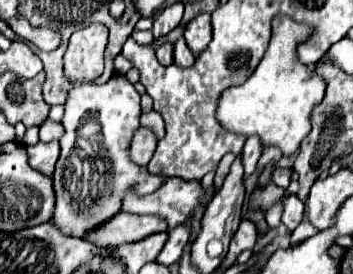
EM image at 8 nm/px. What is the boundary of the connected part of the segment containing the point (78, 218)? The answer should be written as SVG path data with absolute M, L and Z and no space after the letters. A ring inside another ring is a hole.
M112 75L112 79L108 79L104 85L96 85L96 83L78 83L74 85L74 89L68 93L68 101L66 101L66 113L62 117L62 125L66 129L64 137L60 139L60 159L58 159L58 167L54 171L54 191L56 191L56 211L54 211L54 223L58 223L58 227L62 231L66 231L66 235L74 235L74 237L84 237L84 233L90 227L96 227L98 223L104 223L106 219L110 219L110 215L116 215L120 211L120 201L122 195L128 187L134 187L138 195L146 195L156 191L162 185L162 175L152 175L148 173L144 167L138 167L136 163L130 161L128 157L128 143L130 137L134 133L134 129L140 125L140 95L134 89L134 85L124 77L124 75ZM88 125L98 125L98 133L100 135L86 135ZM78 137L84 139L92 139L98 141L96 147L96 157L90 159L92 163L92 173L96 173L96 161L102 163L102 187L100 191L88 191L88 195L98 195L90 207L82 209L80 207L72 207L74 199L68 193L68 179L66 179L66 171L74 171L72 167L72 151L78 143Z

